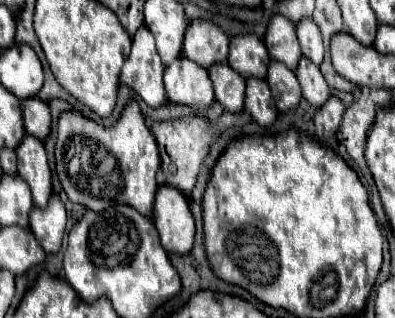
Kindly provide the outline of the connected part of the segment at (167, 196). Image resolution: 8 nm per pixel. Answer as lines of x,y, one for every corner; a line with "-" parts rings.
161,185
155,195
153,221
159,231
161,245
167,253
189,253
195,239
195,223
189,203
181,191

